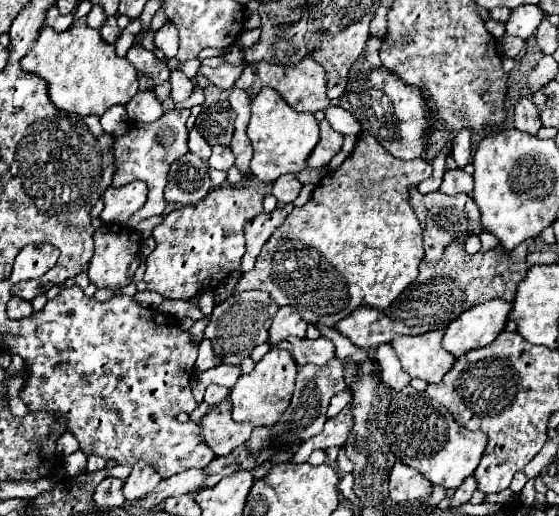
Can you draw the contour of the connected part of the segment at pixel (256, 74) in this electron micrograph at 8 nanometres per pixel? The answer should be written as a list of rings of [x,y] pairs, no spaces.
[[[305,57],[303,61],[295,63],[295,65],[289,65],[289,67],[283,67],[283,65],[269,65],[269,63],[249,63],[241,77],[237,79],[235,87],[247,91],[249,97],[255,97],[257,91],[263,87],[263,85],[269,85],[271,89],[275,89],[293,109],[297,111],[309,111],[309,113],[315,113],[319,109],[325,109],[329,105],[329,97],[327,97],[327,81],[325,81],[325,71],[323,67],[313,61],[311,57]]]

